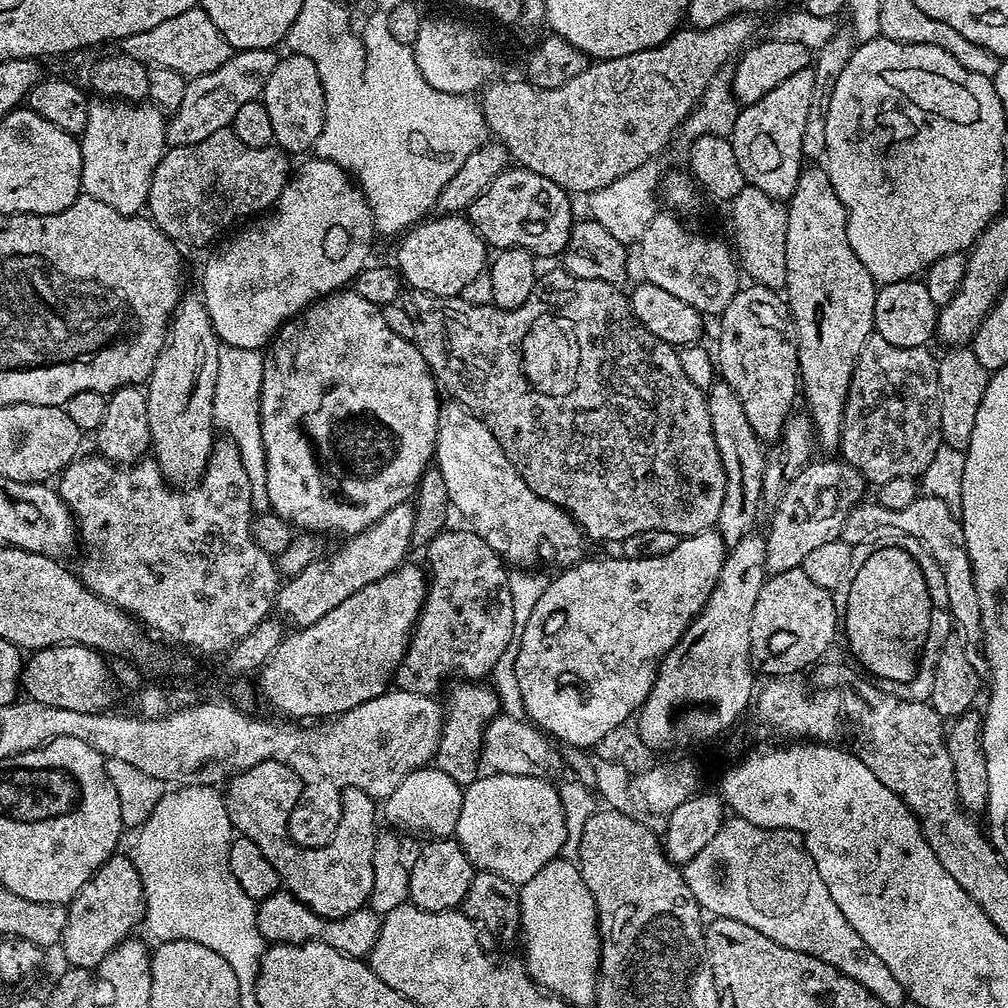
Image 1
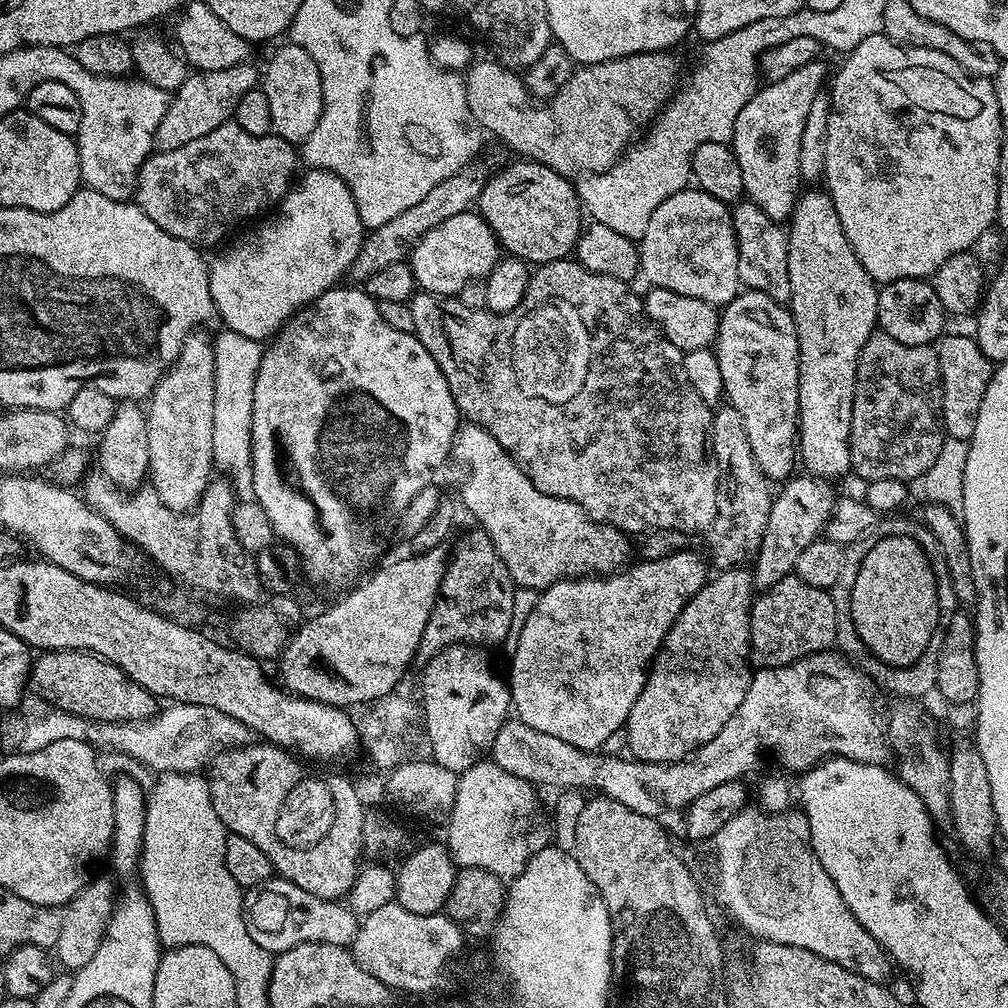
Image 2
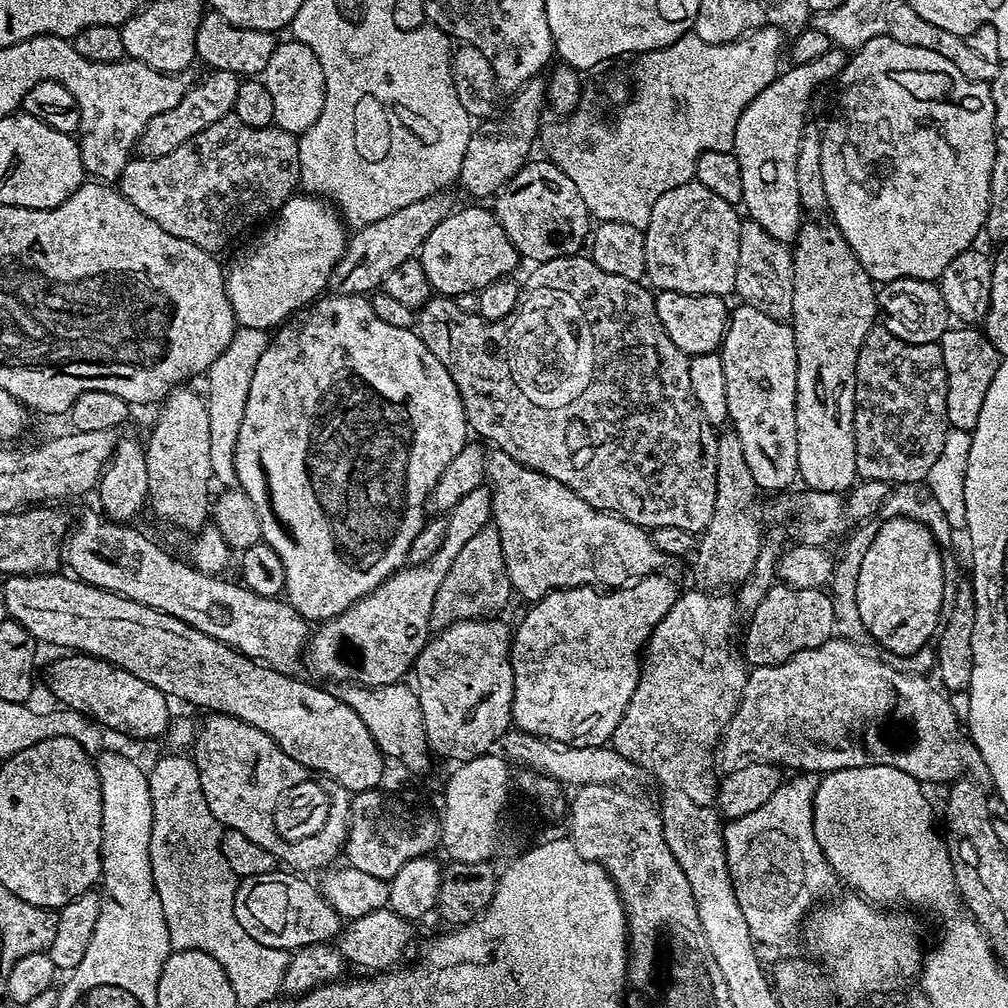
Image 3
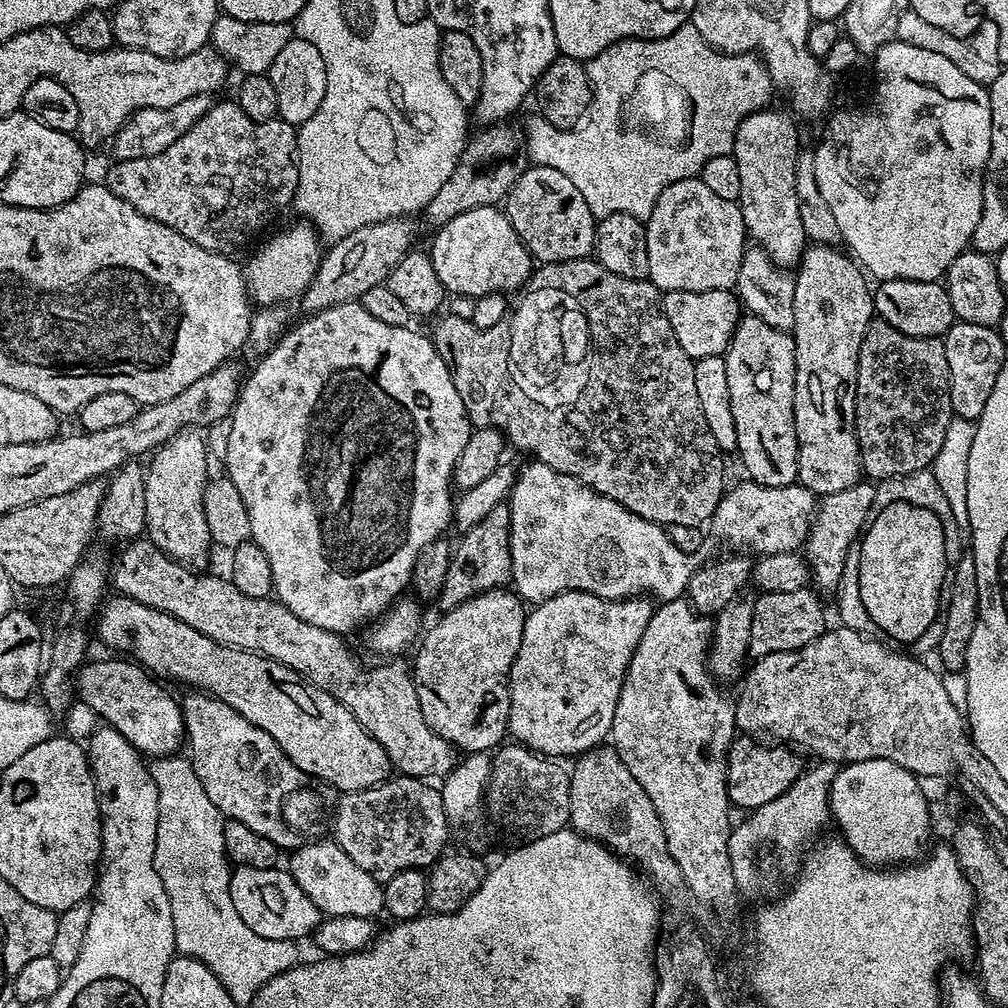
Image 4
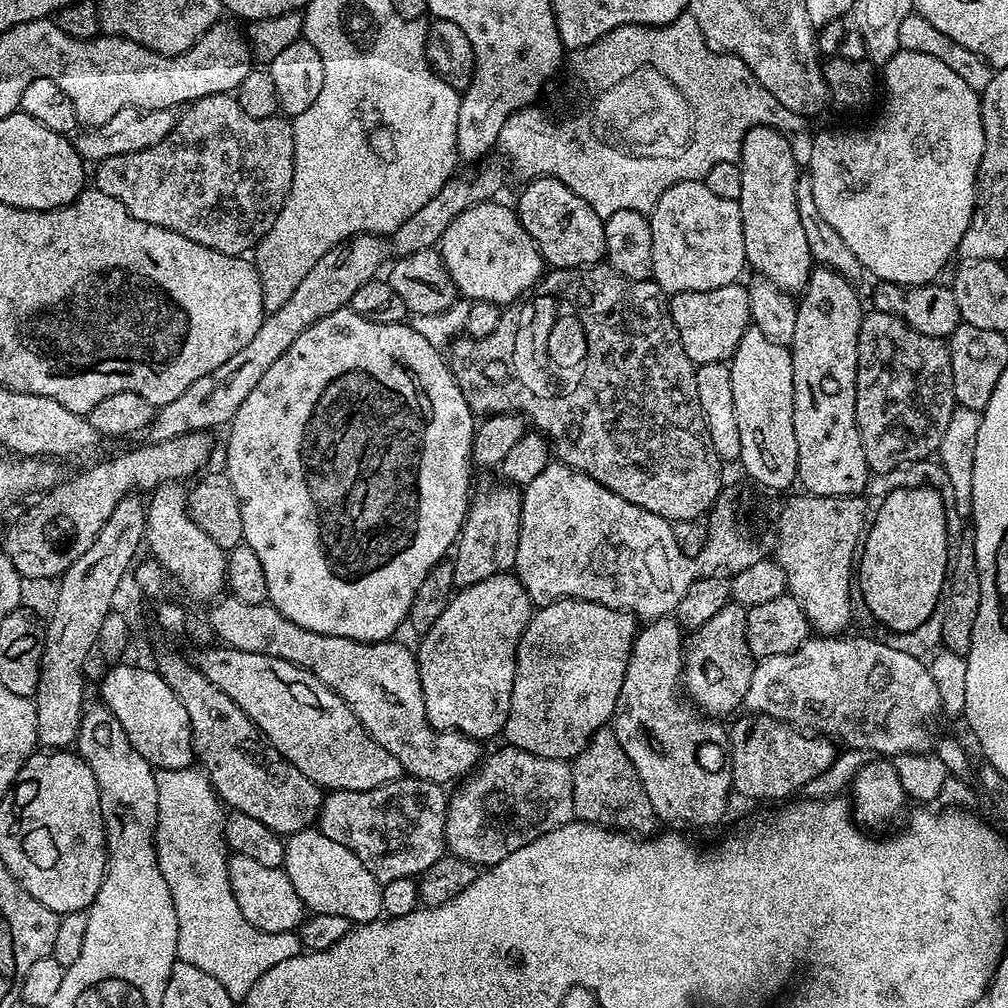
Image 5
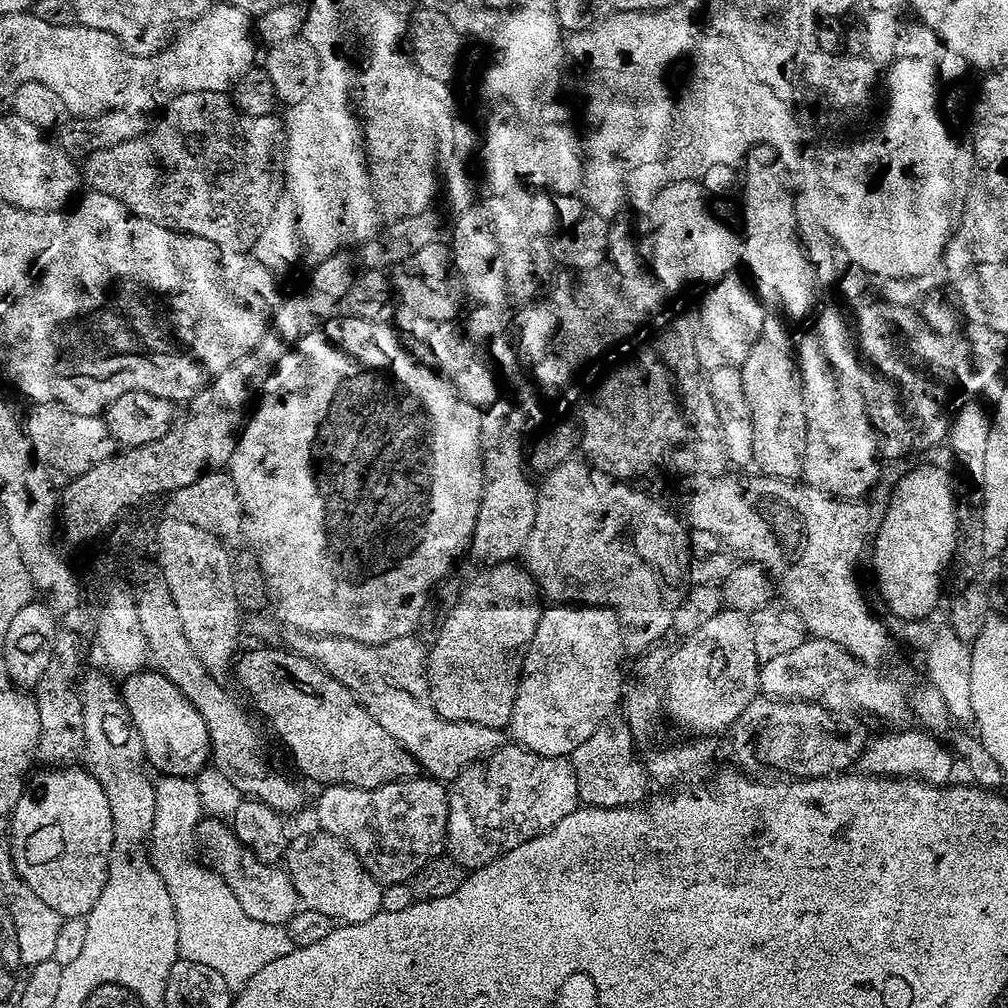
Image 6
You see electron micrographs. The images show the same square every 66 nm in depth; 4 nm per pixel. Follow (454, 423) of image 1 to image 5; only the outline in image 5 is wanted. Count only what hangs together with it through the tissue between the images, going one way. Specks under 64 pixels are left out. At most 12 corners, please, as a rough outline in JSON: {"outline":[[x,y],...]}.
{"outline":[[550,462],[523,485],[533,605],[671,617],[698,580],[669,521]]}

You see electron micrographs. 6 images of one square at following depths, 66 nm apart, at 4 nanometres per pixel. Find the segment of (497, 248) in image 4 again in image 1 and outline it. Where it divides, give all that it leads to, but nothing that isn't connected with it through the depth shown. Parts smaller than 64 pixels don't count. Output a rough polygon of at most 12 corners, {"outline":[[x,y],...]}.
{"outline":[[463,215],[399,237],[409,289],[456,298],[490,249]]}

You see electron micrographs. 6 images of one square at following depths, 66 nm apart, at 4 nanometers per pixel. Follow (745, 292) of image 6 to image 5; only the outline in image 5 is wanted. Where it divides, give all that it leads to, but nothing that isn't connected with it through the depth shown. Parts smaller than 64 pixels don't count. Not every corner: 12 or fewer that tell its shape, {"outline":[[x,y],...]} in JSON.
{"outline":[[748,289],[674,292],[668,312],[697,366],[731,361]]}

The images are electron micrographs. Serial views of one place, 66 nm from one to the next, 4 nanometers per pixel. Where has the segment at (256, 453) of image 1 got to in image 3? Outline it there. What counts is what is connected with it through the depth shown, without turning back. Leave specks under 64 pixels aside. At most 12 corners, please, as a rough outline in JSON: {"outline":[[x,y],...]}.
{"outline":[[239,327],[206,373],[213,479],[237,489],[236,446],[267,329]]}

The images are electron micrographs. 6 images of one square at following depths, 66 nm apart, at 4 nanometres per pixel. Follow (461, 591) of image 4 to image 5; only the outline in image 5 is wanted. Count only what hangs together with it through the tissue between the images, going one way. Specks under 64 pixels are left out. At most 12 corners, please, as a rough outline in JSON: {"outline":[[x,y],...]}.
{"outline":[[486,485],[454,545],[453,582],[516,567],[524,497]]}

